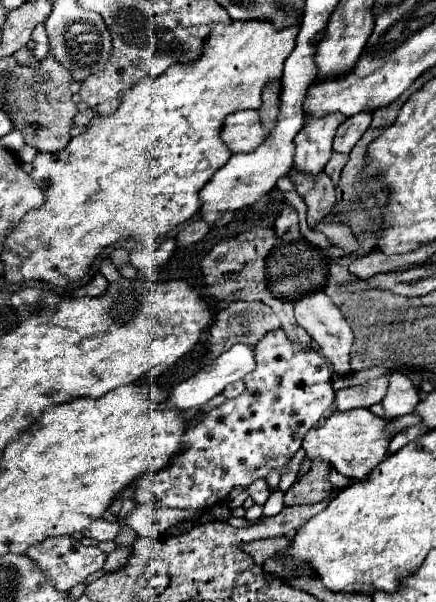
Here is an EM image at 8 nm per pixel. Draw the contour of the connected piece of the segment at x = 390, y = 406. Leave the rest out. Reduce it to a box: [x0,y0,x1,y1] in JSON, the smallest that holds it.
[380,372,420,420]

